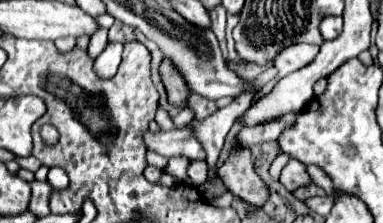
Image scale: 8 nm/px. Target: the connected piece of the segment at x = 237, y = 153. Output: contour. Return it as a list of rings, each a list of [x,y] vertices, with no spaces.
[[[232,141],[226,161],[218,167],[218,177],[232,195],[254,207],[262,207],[270,197],[270,187],[254,171],[250,149],[236,145],[236,141]]]

